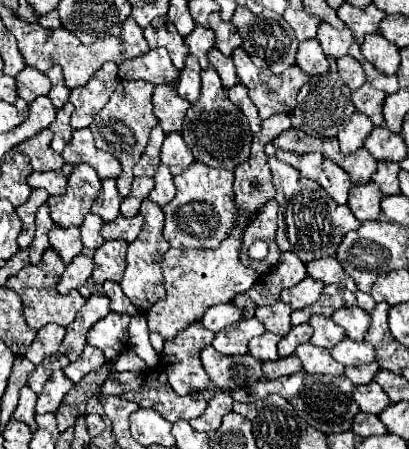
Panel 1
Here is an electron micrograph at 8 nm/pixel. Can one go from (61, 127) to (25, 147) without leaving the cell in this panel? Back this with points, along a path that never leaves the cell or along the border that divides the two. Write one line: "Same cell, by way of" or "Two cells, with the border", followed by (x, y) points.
Two cells, with the border (49, 128), (53, 132), (53, 140), (51, 141), (50, 146), (52, 147), (52, 150), (54, 152), (61, 154)

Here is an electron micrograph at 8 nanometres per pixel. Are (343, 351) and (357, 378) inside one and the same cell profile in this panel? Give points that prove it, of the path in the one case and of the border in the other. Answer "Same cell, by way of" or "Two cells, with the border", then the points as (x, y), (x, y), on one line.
Two cells, with the border (345, 367), (351, 365), (357, 366), (371, 364), (376, 361)

